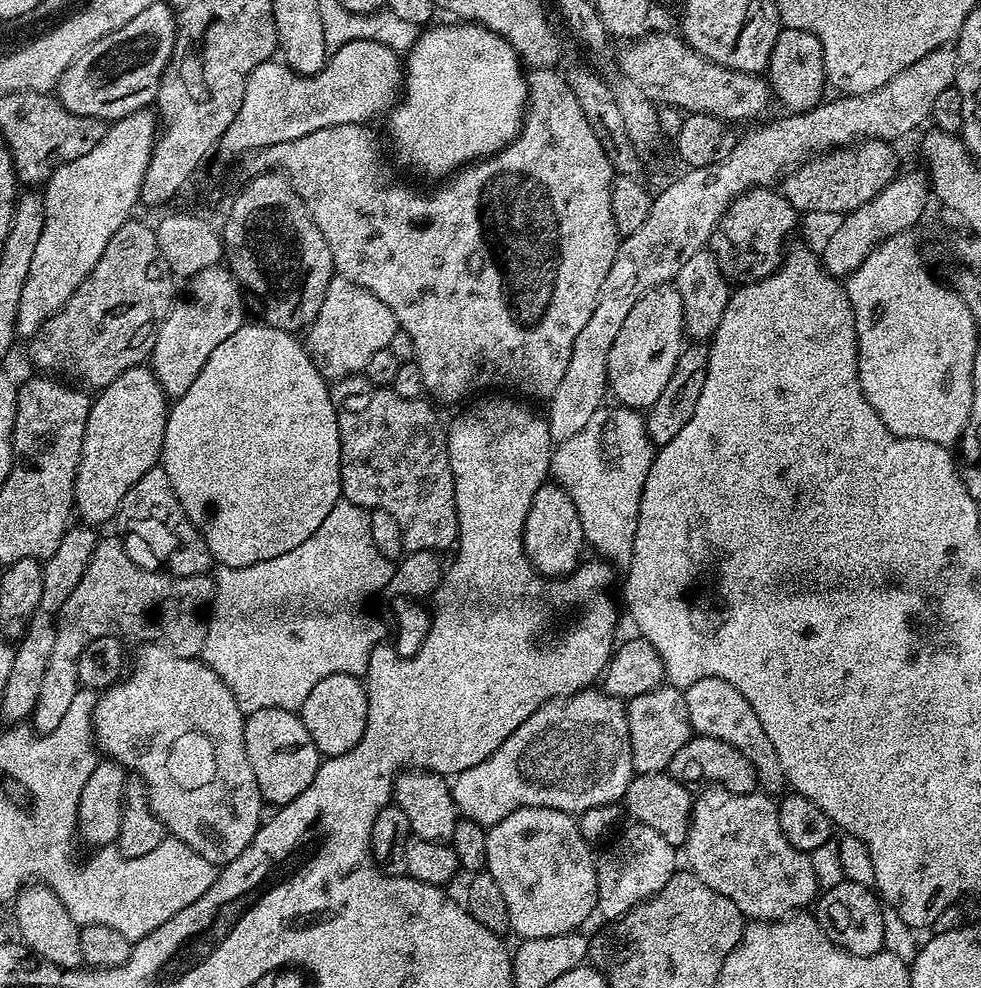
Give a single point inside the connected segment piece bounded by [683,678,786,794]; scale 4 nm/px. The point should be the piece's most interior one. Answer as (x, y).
(717, 710)

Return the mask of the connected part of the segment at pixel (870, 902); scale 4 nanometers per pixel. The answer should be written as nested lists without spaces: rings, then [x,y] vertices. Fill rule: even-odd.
[[[845,878],[833,889],[821,891],[814,904],[814,915],[820,929],[835,942],[837,948],[855,956],[869,956],[885,947],[885,909],[879,895],[869,885],[868,888],[864,884],[855,884],[851,878]]]

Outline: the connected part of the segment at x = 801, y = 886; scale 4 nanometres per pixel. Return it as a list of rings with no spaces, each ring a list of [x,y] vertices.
[[[757,790],[750,794],[733,796],[723,791],[713,791],[713,796],[704,796],[692,805],[692,825],[688,828],[688,840],[682,846],[688,851],[687,867],[695,876],[702,878],[710,890],[718,890],[749,921],[783,920],[813,903],[818,896],[814,868],[807,852],[794,850],[778,826],[777,801],[771,795]]]

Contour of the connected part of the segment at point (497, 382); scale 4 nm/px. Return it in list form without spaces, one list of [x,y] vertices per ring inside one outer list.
[[[533,68],[527,73],[526,79],[528,102],[519,134],[501,152],[485,156],[483,160],[451,173],[441,183],[445,184],[433,192],[415,192],[410,185],[392,180],[391,174],[384,169],[384,152],[375,134],[371,132],[371,127],[362,124],[326,126],[326,130],[314,130],[314,134],[306,134],[306,138],[294,138],[294,142],[278,142],[278,146],[261,148],[251,157],[257,173],[282,170],[283,175],[288,177],[298,198],[302,198],[310,218],[314,218],[318,230],[322,230],[326,246],[330,246],[335,275],[362,286],[374,294],[378,302],[386,302],[386,306],[390,306],[399,331],[410,334],[414,342],[414,362],[418,370],[422,370],[425,389],[430,396],[432,392],[433,401],[441,400],[444,404],[456,404],[466,399],[471,392],[480,392],[483,388],[509,388],[512,391],[509,393],[517,397],[533,396],[536,400],[547,401],[554,390],[558,390],[558,382],[562,382],[566,366],[570,366],[574,338],[578,338],[582,326],[586,326],[590,314],[594,314],[598,290],[602,290],[602,282],[606,282],[606,274],[610,274],[610,266],[614,266],[616,251],[620,249],[622,237],[616,228],[612,209],[614,173],[610,158],[606,158],[602,144],[595,137],[594,130],[590,130],[590,122],[586,122],[586,114],[582,114],[582,106],[578,106],[574,90],[570,90],[556,68]]]

